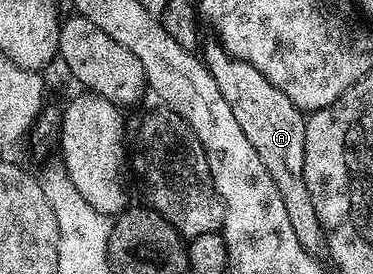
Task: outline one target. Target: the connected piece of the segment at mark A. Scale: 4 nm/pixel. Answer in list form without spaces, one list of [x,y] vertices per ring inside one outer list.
[[[211,41],[207,45],[204,62],[216,85],[220,85],[220,93],[224,93],[224,101],[228,101],[240,129],[244,129],[244,137],[248,137],[256,153],[260,153],[260,161],[264,161],[264,169],[268,169],[276,185],[276,193],[280,193],[280,201],[284,201],[284,209],[288,212],[288,221],[292,221],[292,229],[296,229],[296,237],[306,251],[321,252],[326,234],[316,217],[312,193],[308,193],[308,185],[304,181],[304,113],[284,92],[272,85],[272,81],[268,81],[268,77],[260,73],[260,69],[256,69],[248,61],[229,55],[221,43]]]

